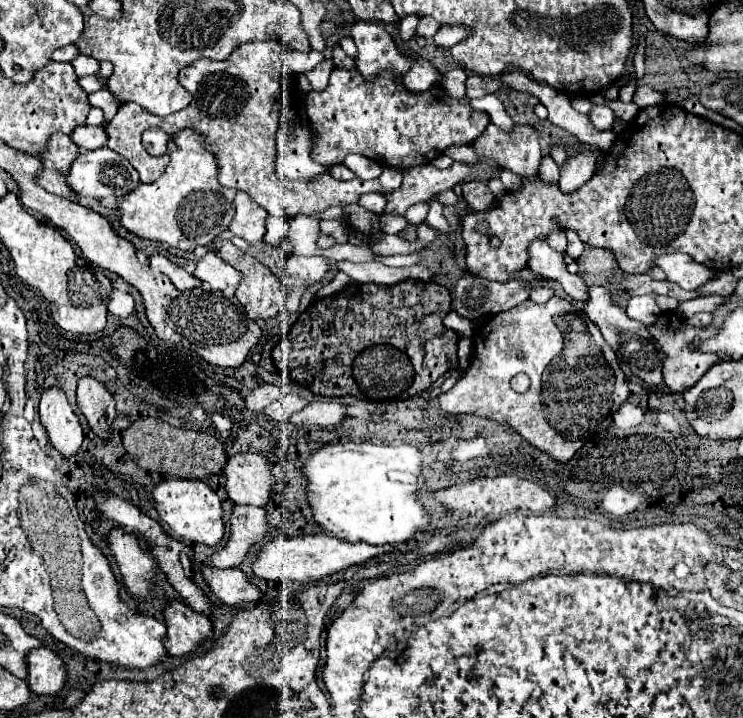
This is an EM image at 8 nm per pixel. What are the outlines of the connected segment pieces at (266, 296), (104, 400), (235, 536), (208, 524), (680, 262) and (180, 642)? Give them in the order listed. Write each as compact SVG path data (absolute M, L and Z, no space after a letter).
M223 236L223 238L221 238L221 248L217 250L217 256L243 274L243 280L241 280L241 284L239 284L235 296L237 296L237 300L245 306L249 318L253 318L253 320L269 320L269 318L275 318L277 314L281 314L281 312L285 310L285 296L287 296L287 290L285 290L283 282L281 282L265 264L261 264L261 262L259 262L257 258L253 258L251 254L239 250L239 248L229 240L229 236Z
M93 376L79 378L77 404L89 426L99 438L111 438L111 424L115 418L115 398L107 392L105 384Z
M235 506L231 514L231 538L223 550L211 556L211 564L217 568L239 566L251 548L271 538L275 528L269 522L269 512L261 506Z
M169 478L153 488L157 512L165 524L169 524L181 538L207 546L217 546L225 536L223 500L201 480Z
M683 252L655 256L655 264L667 274L667 280L679 284L683 290L697 290L711 280L711 270Z
M173 600L165 610L165 624L169 628L169 654L183 658L195 652L205 638L213 634L213 624L207 616Z

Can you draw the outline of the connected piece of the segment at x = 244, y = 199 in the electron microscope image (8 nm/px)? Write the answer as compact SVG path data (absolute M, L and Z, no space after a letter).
M237 192L235 196L235 218L229 226L229 230L235 236L245 238L247 242L261 242L265 236L265 220L267 220L267 210L261 208L257 202L253 202L253 198L247 192Z

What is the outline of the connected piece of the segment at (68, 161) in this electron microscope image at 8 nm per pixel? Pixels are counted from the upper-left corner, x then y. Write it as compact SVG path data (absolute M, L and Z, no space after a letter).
M57 134L49 138L49 148L43 160L43 172L39 174L37 182L49 190L51 194L69 198L69 200L79 200L79 196L73 192L73 188L67 184L67 174L71 170L73 160L79 156L79 146L67 136L67 134Z

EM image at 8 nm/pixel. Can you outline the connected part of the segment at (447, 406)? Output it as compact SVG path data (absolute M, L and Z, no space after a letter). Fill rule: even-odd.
M553 296L545 304L535 304L527 300L507 312L499 312L491 318L491 324L485 324L483 328L475 330L473 358L467 368L467 374L461 380L457 380L449 392L441 394L439 402L441 410L449 414L465 412L505 422L539 450L549 452L559 462L567 462L585 442L599 436L611 424L613 412L627 398L627 378L619 368L615 352L605 344L599 328L585 314L581 314L573 306L573 302ZM517 350L525 352L523 360L517 360ZM519 372L525 372L531 380L529 390L523 394L511 388L511 378Z

